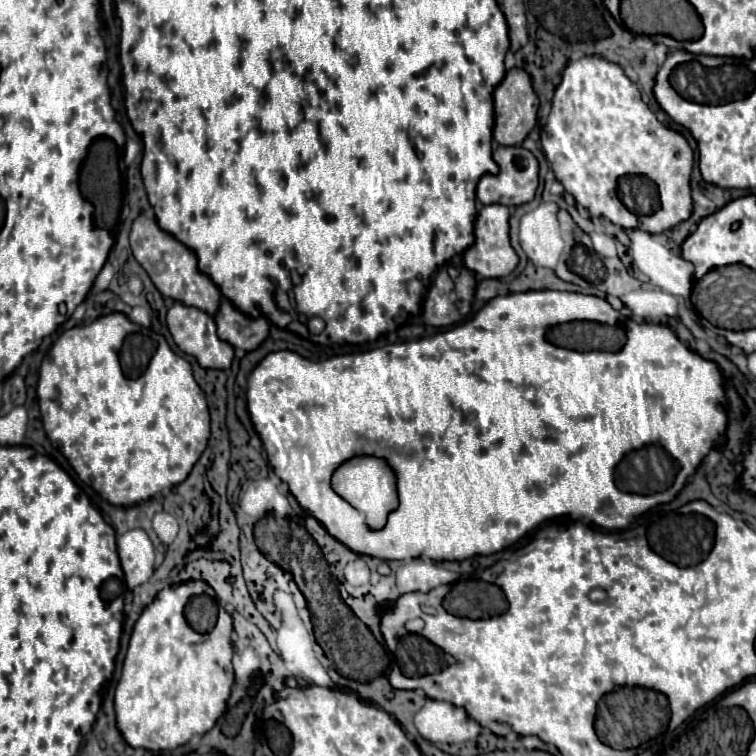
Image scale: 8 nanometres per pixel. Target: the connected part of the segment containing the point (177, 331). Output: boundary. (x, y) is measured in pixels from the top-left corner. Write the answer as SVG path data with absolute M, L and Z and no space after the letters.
M172 302L168 314L166 314L166 322L168 322L168 330L176 342L176 346L186 352L192 354L202 368L230 368L234 350L232 346L228 346L228 342L220 340L216 334L216 324L214 318L208 312L202 312L200 308L192 308L192 306L184 306L180 302Z

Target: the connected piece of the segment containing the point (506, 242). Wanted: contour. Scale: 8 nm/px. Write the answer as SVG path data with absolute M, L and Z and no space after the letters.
M490 204L490 206L484 206L474 220L474 244L464 252L464 266L474 274L478 274L480 278L508 276L518 264L518 256L512 250L510 238L508 238L508 216L510 212L506 206Z

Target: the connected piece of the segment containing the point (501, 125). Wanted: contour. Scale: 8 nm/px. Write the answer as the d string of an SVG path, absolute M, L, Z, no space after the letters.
M512 68L506 72L504 80L494 90L494 140L502 146L516 146L528 136L536 126L538 98L532 90L530 76L522 68Z

